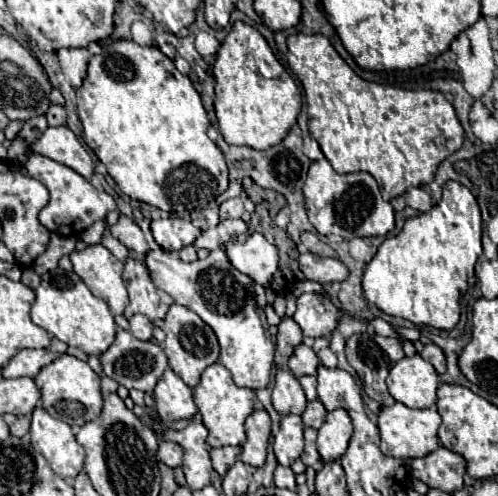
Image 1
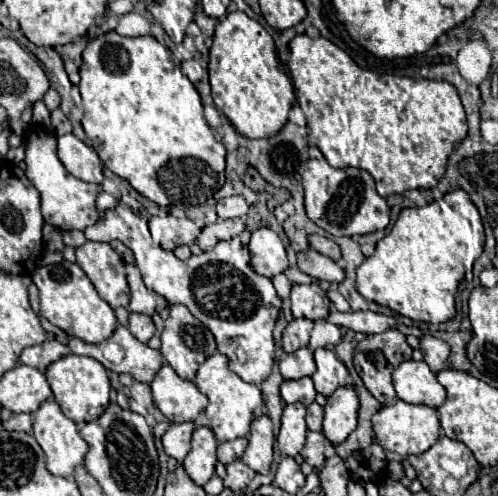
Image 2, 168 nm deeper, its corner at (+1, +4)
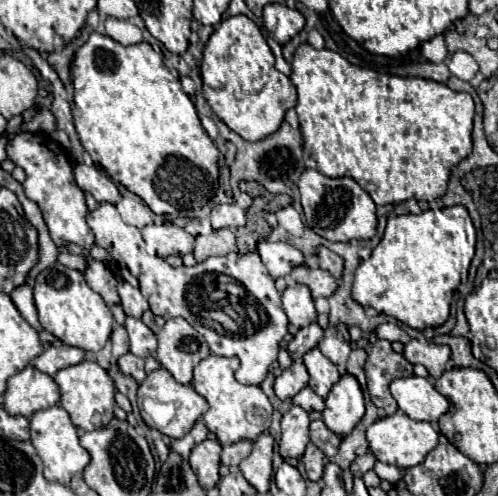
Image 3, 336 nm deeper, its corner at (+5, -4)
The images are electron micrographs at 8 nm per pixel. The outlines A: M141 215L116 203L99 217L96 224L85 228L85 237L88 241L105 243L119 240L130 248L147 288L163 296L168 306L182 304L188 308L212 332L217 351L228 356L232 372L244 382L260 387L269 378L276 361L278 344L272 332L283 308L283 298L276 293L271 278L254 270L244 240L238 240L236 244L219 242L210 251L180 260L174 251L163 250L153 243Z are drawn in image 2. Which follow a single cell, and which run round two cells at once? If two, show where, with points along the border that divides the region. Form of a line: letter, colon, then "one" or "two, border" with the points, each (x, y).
A: one

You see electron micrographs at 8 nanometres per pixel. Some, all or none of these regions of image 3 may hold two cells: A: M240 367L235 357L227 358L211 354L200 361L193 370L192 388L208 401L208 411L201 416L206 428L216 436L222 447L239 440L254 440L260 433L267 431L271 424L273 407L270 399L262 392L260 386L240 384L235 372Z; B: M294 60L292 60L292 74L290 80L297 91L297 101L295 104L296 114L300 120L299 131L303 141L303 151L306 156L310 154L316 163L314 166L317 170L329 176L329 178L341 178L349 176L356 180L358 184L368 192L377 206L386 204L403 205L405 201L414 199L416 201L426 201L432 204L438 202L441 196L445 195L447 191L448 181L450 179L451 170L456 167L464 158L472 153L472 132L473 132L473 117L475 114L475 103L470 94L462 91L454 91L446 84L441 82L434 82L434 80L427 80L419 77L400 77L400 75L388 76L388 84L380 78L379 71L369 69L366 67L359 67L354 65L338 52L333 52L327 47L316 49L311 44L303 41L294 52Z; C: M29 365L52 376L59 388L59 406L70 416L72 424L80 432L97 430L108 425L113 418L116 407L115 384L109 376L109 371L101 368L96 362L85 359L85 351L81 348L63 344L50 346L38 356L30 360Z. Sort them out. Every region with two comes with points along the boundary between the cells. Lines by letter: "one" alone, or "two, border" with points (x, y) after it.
A: one
B: one
C: two, border (85, 359), (62, 367), (52, 376)

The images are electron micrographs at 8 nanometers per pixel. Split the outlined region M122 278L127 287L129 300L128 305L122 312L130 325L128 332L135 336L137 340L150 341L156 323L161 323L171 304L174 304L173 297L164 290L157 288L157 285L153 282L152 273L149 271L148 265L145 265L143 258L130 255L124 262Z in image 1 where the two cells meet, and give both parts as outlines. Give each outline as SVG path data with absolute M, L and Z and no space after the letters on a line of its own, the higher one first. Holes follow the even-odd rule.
M130 255L124 262L122 278L129 300L123 316L128 319L137 313L144 314L151 322L161 323L171 304L174 304L173 297L157 288L144 259Z
M135 314L128 318L130 328L128 332L135 336L137 340L150 341L153 336L153 328L157 325L151 322L144 314Z

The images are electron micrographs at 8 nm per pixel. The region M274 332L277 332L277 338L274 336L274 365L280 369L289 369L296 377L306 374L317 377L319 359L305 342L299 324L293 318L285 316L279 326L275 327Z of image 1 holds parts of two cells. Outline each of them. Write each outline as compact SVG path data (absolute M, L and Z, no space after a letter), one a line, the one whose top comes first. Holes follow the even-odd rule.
M289 316L281 319L279 326L275 327L277 338L274 336L276 349L274 354L274 365L277 368L284 369L288 367L288 360L298 344L305 342L302 330Z
M303 342L296 346L293 355L289 357L287 369L296 377L306 374L317 377L318 366L320 362L317 354L307 342Z

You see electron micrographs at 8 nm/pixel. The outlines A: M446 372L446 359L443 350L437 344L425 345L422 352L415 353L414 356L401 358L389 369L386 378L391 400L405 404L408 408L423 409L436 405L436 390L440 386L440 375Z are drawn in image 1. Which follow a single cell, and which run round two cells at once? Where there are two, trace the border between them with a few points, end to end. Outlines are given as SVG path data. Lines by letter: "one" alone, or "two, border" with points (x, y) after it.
A: two, border (419, 355), (426, 359), (439, 375)

